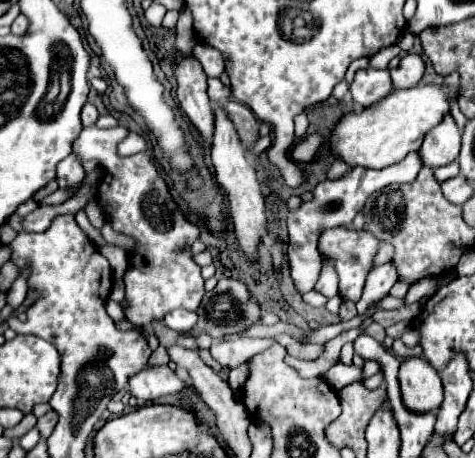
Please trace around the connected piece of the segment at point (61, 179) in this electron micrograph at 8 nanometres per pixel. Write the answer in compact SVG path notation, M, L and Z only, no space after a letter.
M69 154L65 160L59 162L57 166L57 182L59 186L75 186L83 180L85 170L83 170L83 162L81 158L77 158L77 154Z

